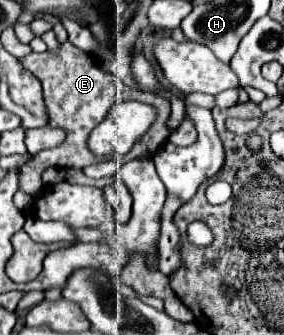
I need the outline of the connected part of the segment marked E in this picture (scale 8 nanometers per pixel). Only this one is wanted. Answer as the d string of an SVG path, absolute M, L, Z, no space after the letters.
M70 42L60 44L60 48L56 52L30 54L30 56L22 58L20 62L24 64L24 68L28 68L32 74L36 74L36 78L42 82L44 104L48 110L48 126L66 130L66 140L58 148L38 152L34 156L34 160L22 168L20 190L28 192L28 194L36 194L42 188L40 176L46 168L50 168L50 166L54 166L54 168L86 168L90 164L100 162L100 158L96 158L88 150L88 144L86 144L88 134L92 132L94 126L98 126L108 116L108 110L116 102L114 96L118 94L118 90L120 90L120 100L132 100L132 98L136 98L136 94L132 90L124 88L122 82L116 80L116 76L106 74L102 68L98 68L96 60L90 54L82 52L80 48L76 48Z

